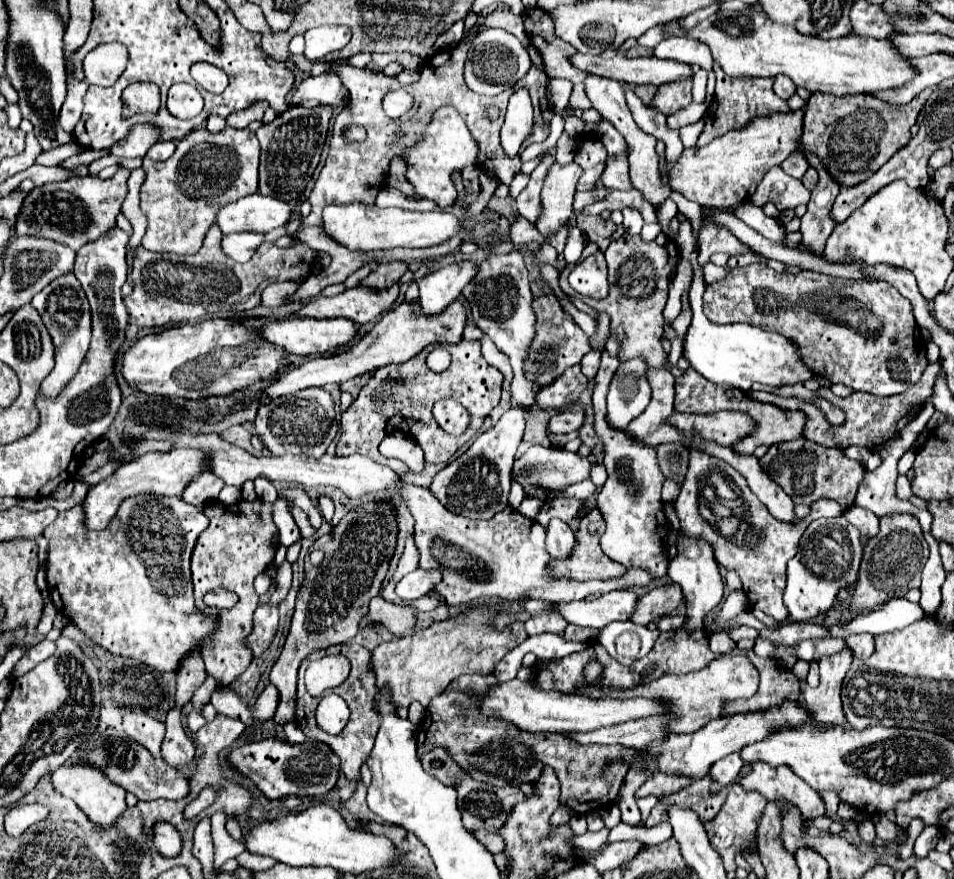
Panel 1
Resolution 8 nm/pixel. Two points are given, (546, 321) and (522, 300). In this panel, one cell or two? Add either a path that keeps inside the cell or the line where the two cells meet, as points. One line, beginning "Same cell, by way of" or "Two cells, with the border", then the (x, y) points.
Two cells, with the border (534, 298), (534, 309), (536, 310), (537, 317), (536, 334), (530, 347), (528, 363), (525, 364), (525, 374), (531, 382), (536, 383), (537, 388)

